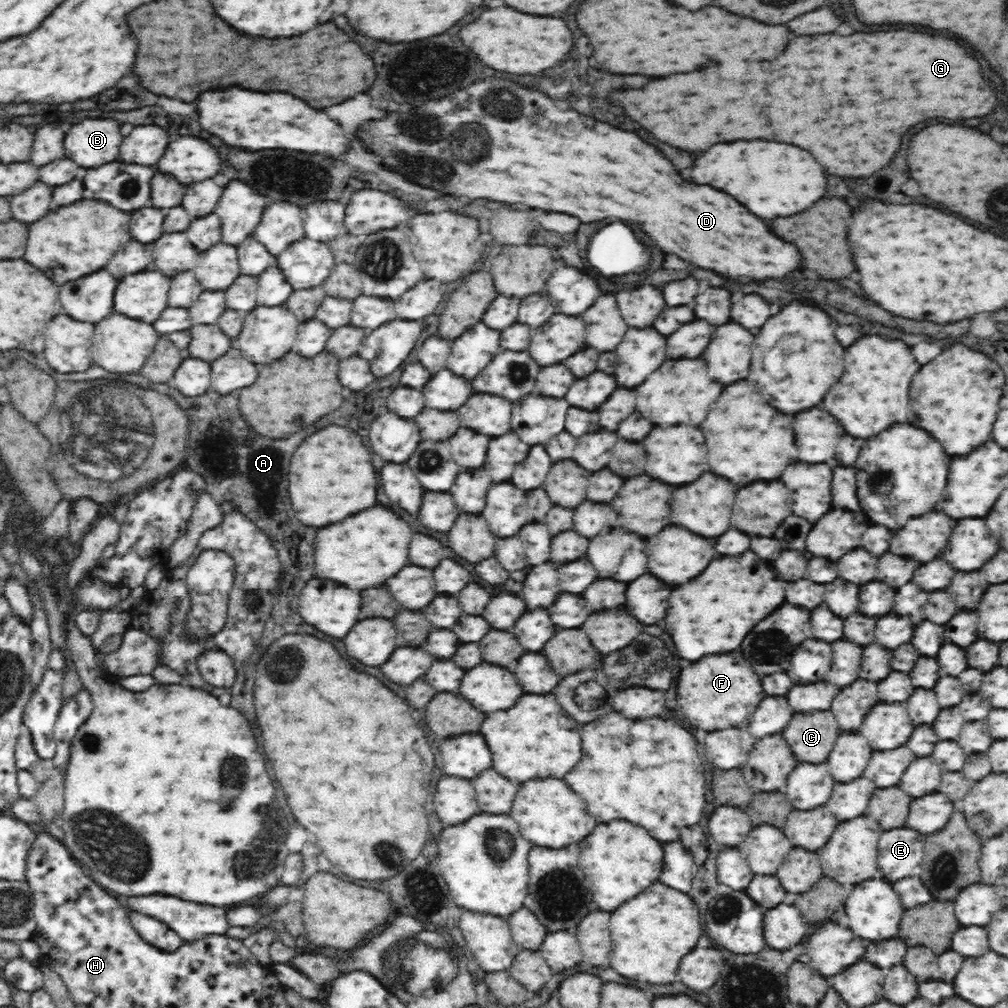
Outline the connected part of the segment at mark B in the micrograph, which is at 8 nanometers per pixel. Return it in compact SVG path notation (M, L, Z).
M86 118L80 124L74 124L64 138L64 150L70 160L74 160L78 166L84 168L98 168L100 164L106 164L108 160L116 160L118 148L120 148L120 124L110 118Z

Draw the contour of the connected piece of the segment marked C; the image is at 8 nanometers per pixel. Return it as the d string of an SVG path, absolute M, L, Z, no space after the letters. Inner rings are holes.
M830 710L794 714L784 728L784 738L800 762L826 762L838 736L840 726Z

